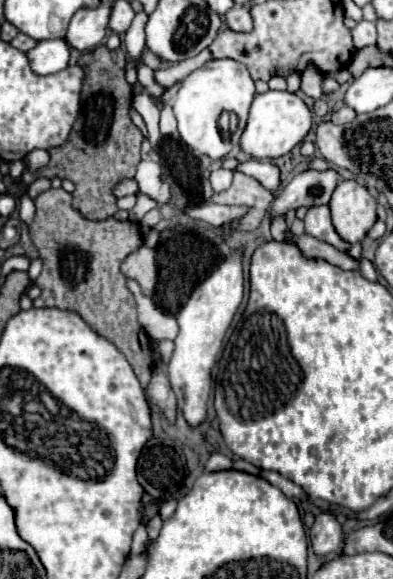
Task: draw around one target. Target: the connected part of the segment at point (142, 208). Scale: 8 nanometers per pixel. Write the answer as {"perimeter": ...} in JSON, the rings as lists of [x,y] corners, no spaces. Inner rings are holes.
{"perimeter":[[[140,193],[140,195],[138,195],[138,205],[130,211],[130,221],[140,221],[140,219],[142,219],[150,209],[154,209],[154,207],[158,207],[156,201],[150,199],[148,195]],[[150,203],[152,203],[152,205],[150,205]]]}

